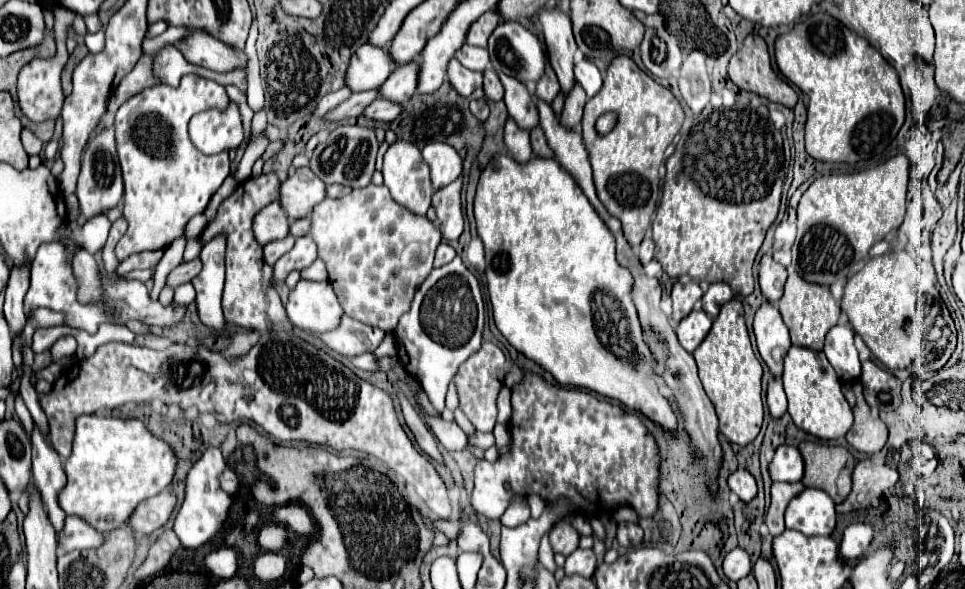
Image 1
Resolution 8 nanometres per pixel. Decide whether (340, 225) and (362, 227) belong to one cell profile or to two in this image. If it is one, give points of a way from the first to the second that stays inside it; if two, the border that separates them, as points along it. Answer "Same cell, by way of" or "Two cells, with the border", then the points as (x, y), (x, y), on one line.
Same cell, by way of (351, 224)

